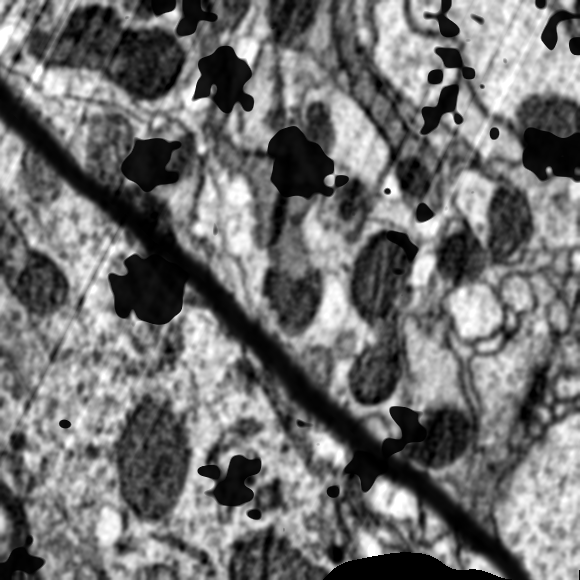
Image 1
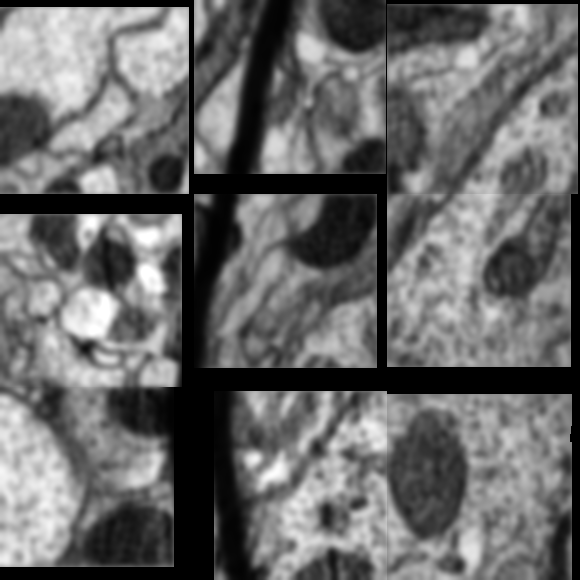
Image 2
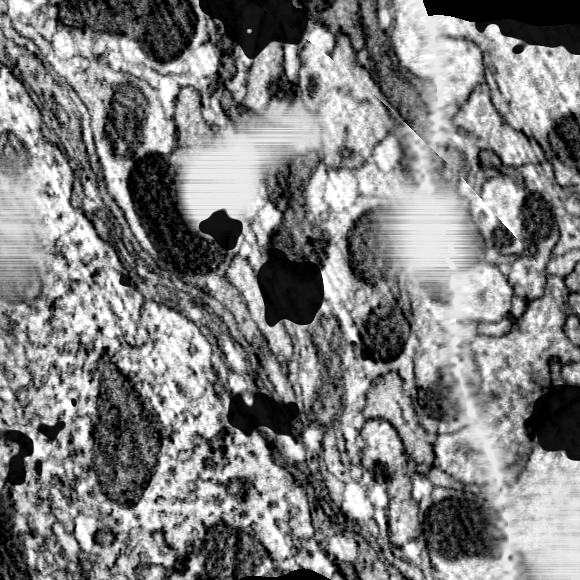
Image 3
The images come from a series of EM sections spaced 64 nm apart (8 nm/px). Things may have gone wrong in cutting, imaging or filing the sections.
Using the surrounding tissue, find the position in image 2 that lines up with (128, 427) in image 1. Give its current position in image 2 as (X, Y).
(455, 451)

